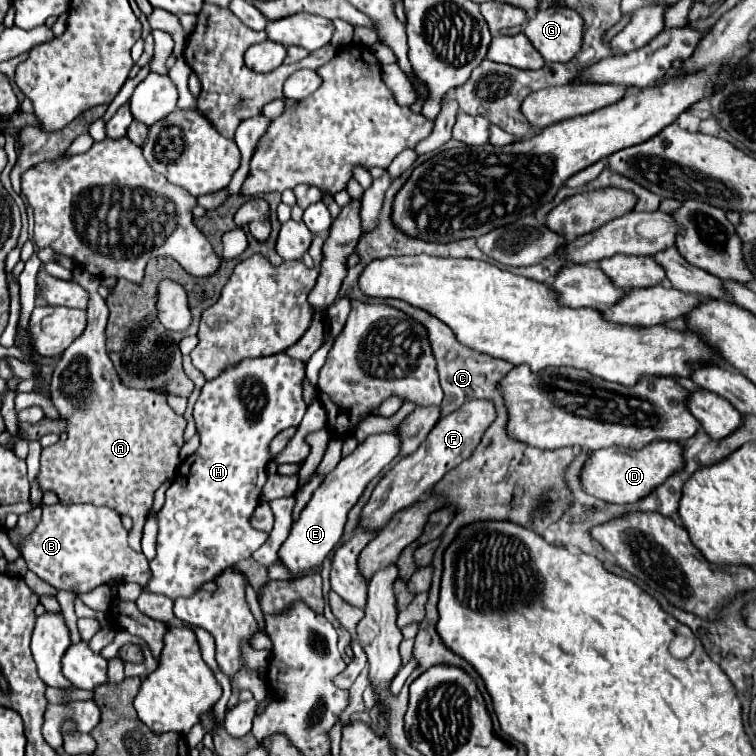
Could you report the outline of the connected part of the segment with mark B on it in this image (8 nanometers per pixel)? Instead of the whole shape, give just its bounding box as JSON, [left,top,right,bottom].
[16,506,150,594]

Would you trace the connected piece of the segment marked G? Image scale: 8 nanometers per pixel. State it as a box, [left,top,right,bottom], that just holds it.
[524,4,584,62]

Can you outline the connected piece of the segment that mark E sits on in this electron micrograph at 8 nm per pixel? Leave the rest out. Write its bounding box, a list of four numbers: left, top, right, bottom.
[278,426,400,572]

